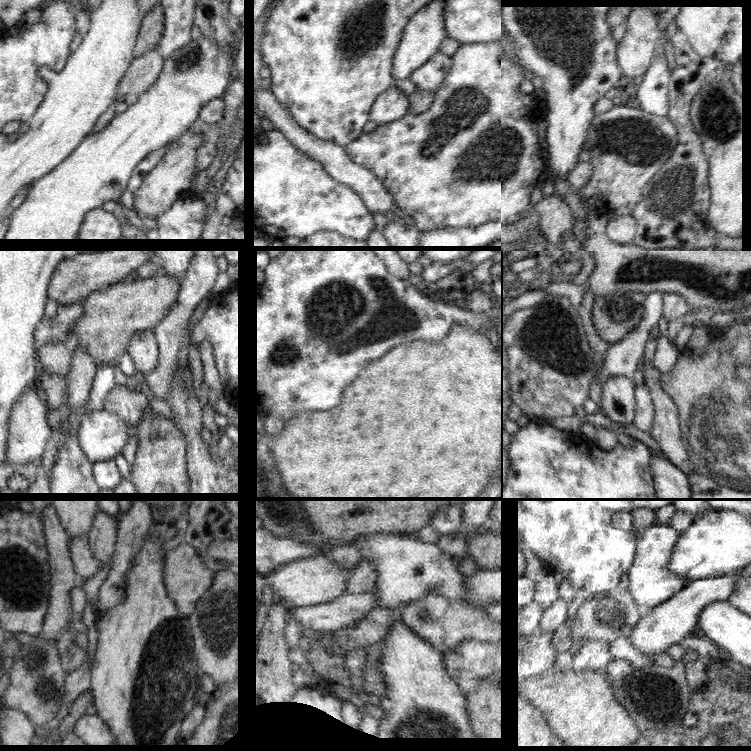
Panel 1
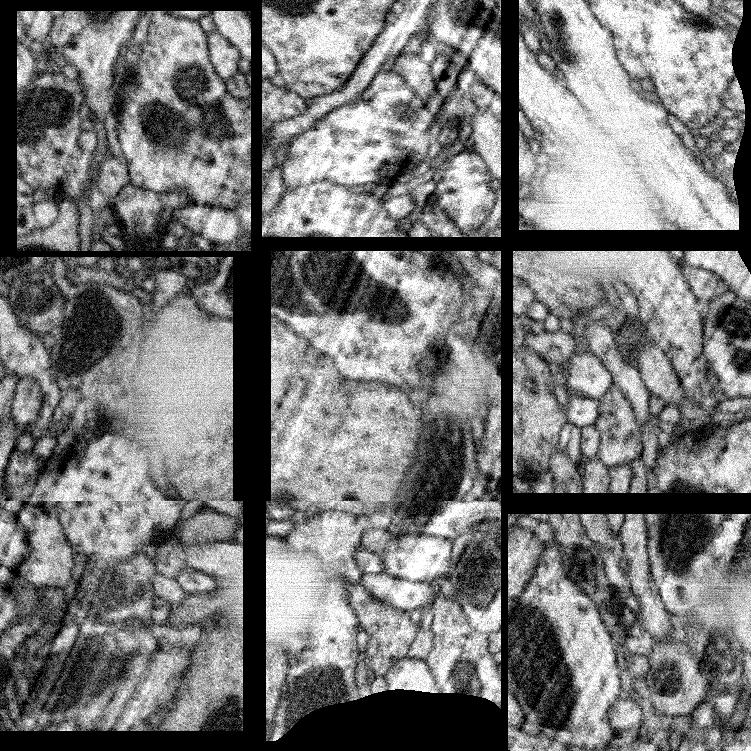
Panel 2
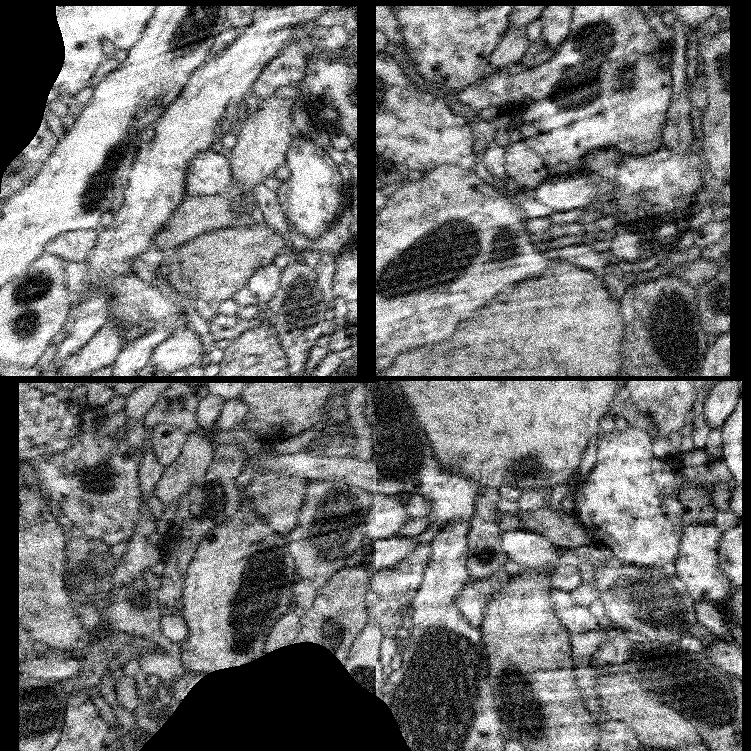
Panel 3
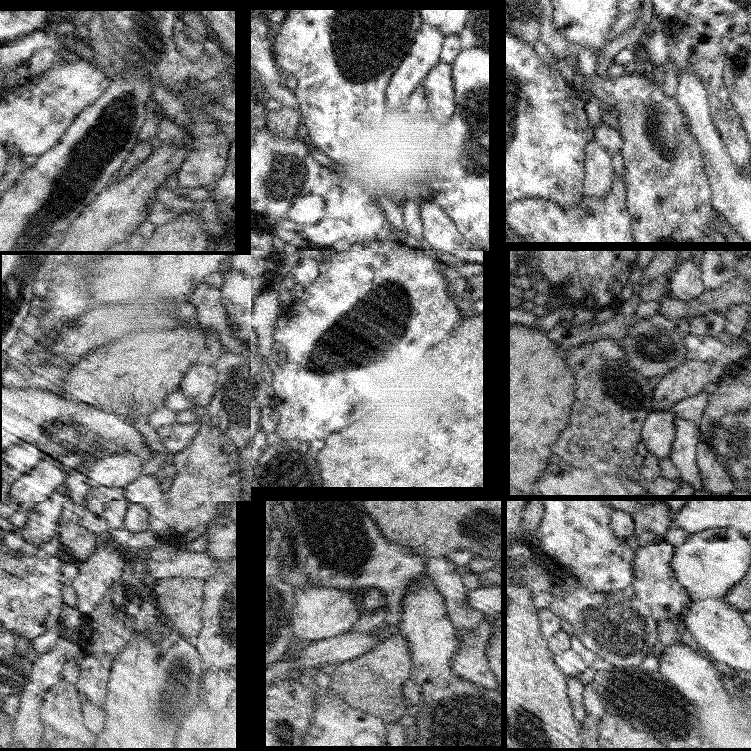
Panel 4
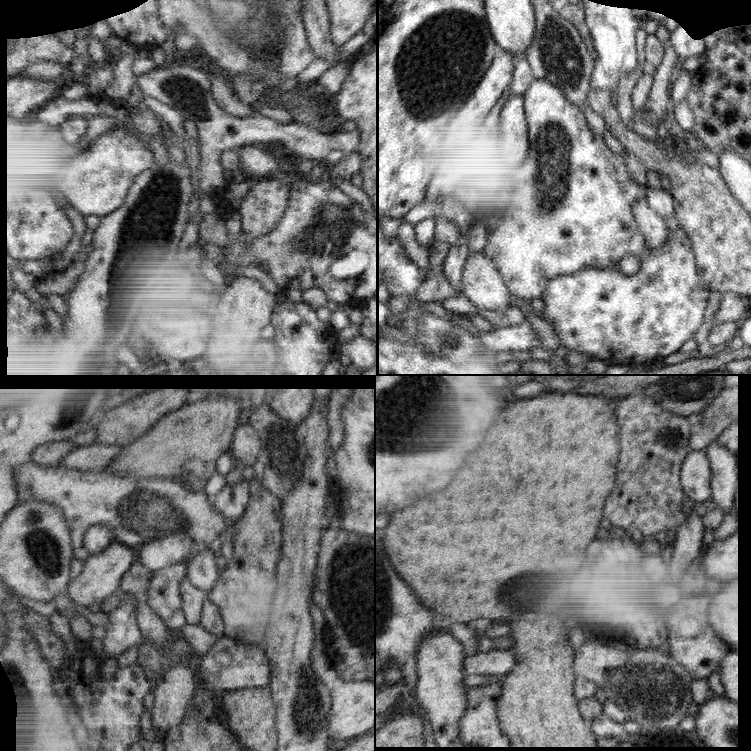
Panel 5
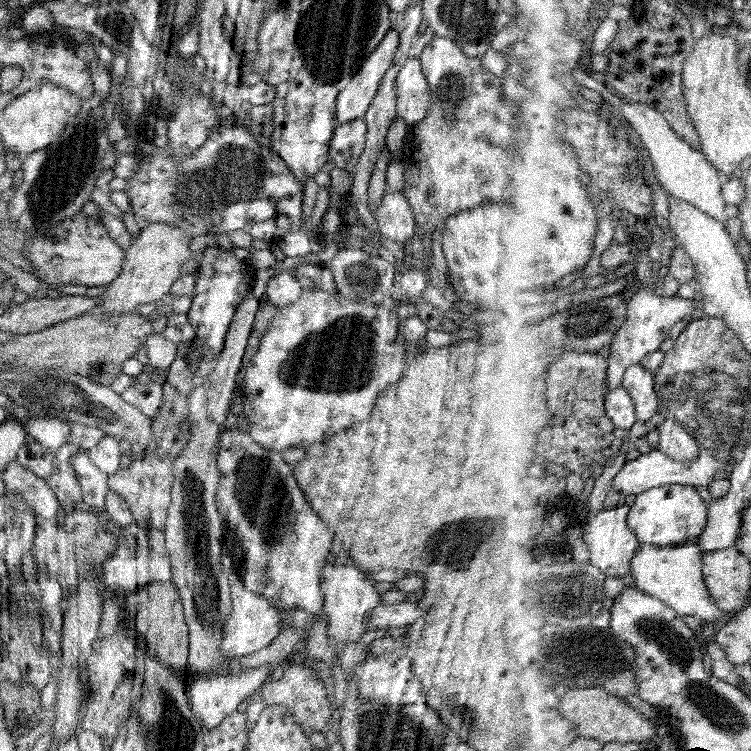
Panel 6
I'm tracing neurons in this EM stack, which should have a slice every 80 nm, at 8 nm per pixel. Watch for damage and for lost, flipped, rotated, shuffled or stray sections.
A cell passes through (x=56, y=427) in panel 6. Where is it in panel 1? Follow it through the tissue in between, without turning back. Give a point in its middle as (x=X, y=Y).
(x=101, y=437)

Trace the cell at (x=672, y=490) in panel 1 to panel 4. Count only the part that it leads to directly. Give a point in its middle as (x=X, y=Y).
(x=686, y=436)

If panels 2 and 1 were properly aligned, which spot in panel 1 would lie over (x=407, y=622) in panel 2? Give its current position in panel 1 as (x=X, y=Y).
(x=311, y=646)

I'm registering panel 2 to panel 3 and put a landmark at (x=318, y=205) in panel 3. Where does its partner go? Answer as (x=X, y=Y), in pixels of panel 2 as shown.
(x=458, y=210)

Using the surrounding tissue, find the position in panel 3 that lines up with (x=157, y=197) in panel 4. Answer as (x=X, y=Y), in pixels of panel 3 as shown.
(x=239, y=92)

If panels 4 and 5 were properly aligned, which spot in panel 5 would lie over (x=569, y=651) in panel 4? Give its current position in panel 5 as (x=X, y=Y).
(x=600, y=712)

